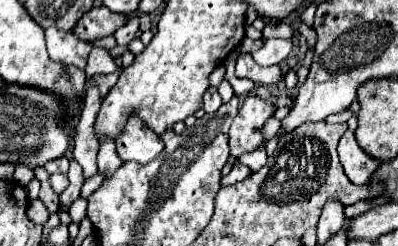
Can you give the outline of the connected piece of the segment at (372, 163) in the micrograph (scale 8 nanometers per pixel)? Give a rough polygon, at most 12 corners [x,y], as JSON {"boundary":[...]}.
{"boundary":[[353,131],[341,137],[339,151],[345,175],[365,185],[381,165],[361,151]]}

